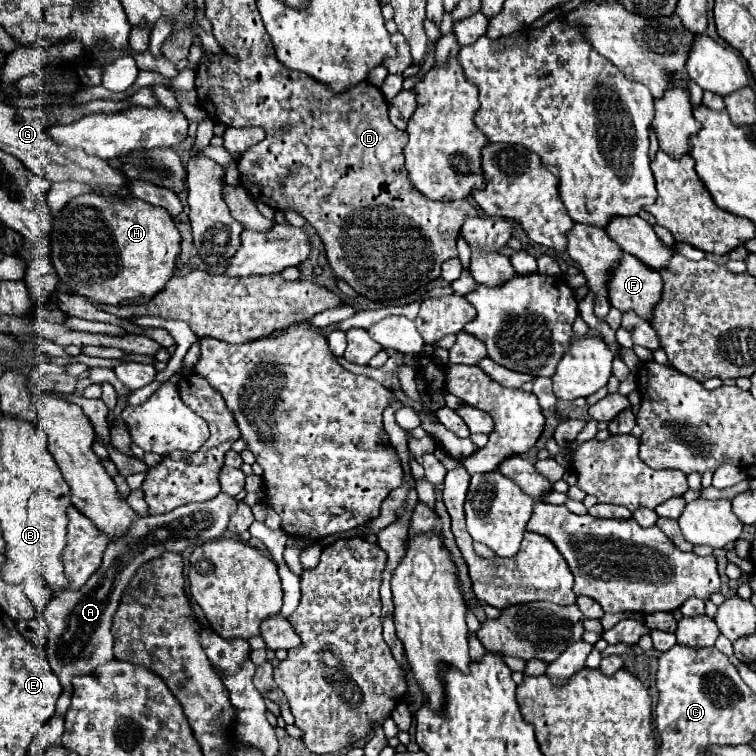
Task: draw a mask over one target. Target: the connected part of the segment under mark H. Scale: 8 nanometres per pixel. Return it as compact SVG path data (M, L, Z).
M96 192L72 198L52 222L52 264L60 282L102 304L144 304L172 278L180 234L172 216L134 196L114 202Z

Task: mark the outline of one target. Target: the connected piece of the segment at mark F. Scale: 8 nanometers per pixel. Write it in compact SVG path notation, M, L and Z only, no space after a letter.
M624 252L624 256L620 258L620 268L616 268L616 272L612 272L612 280L608 280L610 304L614 308L618 308L620 312L634 310L638 316L650 320L652 306L660 300L660 292L662 292L660 274L652 272L652 268L648 268L646 264L640 264L640 260L636 260L636 256L628 256Z

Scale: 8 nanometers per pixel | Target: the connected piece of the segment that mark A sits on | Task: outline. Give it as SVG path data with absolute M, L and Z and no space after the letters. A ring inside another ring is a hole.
M220 492L214 500L208 500L208 502L180 506L160 516L136 518L122 540L108 544L98 572L90 576L84 588L76 592L66 590L50 600L48 608L40 616L48 626L46 656L52 666L52 672L60 678L62 690L70 692L72 678L86 676L96 666L102 666L114 660L114 650L112 650L114 638L110 634L112 616L118 608L124 588L128 586L130 578L140 568L140 564L164 552L184 552L190 546L200 546L204 542L218 540L220 536L224 536L234 510L236 510L236 500Z

